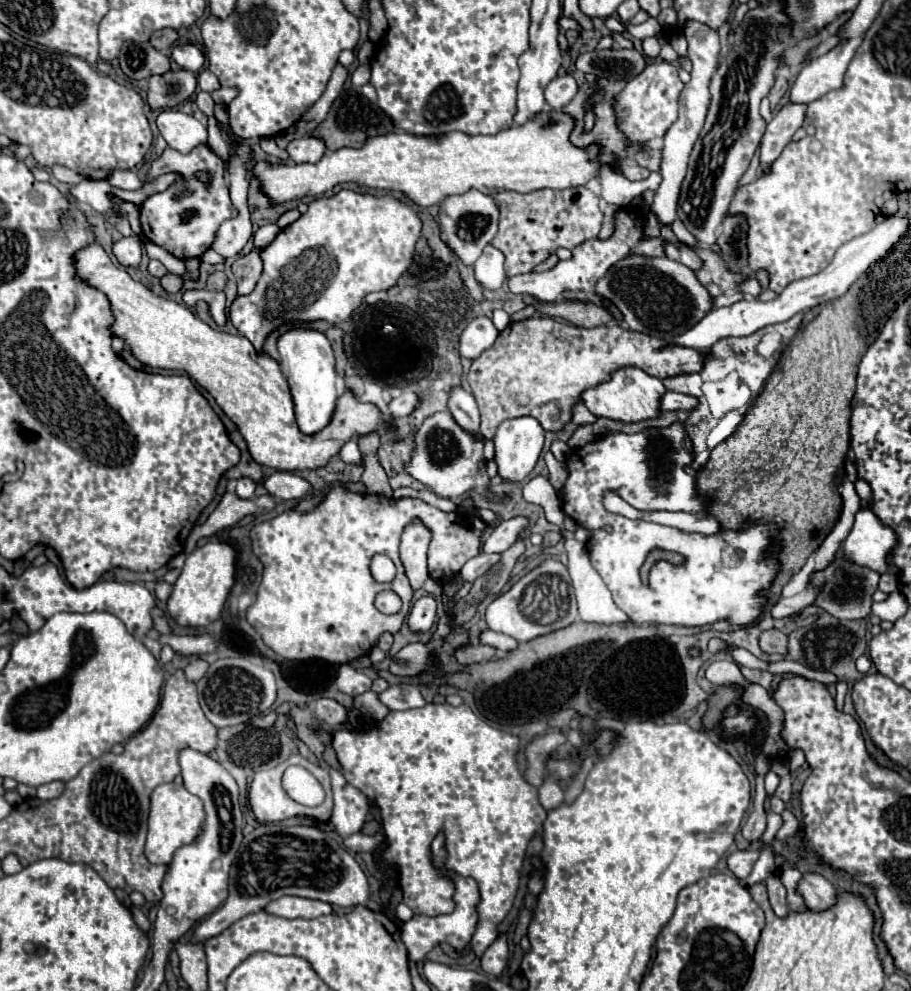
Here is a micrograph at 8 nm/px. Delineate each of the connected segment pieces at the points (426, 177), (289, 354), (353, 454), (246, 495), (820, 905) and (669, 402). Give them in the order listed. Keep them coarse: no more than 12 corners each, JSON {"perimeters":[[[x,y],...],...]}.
{"perimeters":[[[539,113],[497,135],[407,133],[317,163],[255,161],[271,205],[341,183],[421,207],[585,185],[599,147]],[[319,331],[279,337],[299,431],[329,425],[339,397]],[[355,439],[339,449],[345,463],[359,463],[361,451]],[[251,479],[237,481],[237,495],[251,499],[255,483]],[[803,873],[795,891],[813,911],[835,903],[835,887]],[[667,391],[659,403],[661,411],[691,411],[695,399]]]}

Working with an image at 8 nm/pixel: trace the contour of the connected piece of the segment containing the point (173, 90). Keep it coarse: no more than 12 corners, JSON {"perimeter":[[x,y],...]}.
{"perimeter":[[185,69],[149,79],[151,111],[171,109],[195,93]]}

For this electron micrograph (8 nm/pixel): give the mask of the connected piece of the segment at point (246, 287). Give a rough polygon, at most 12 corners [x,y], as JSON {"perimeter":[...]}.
{"perimeter":[[259,249],[233,263],[237,295],[249,295],[263,263]]}

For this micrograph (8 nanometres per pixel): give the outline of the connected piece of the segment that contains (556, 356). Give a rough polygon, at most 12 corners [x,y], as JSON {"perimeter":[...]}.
{"perimeter":[[615,321],[511,323],[467,373],[479,433],[523,415],[571,421],[579,391],[615,367],[659,379],[699,351]]}

